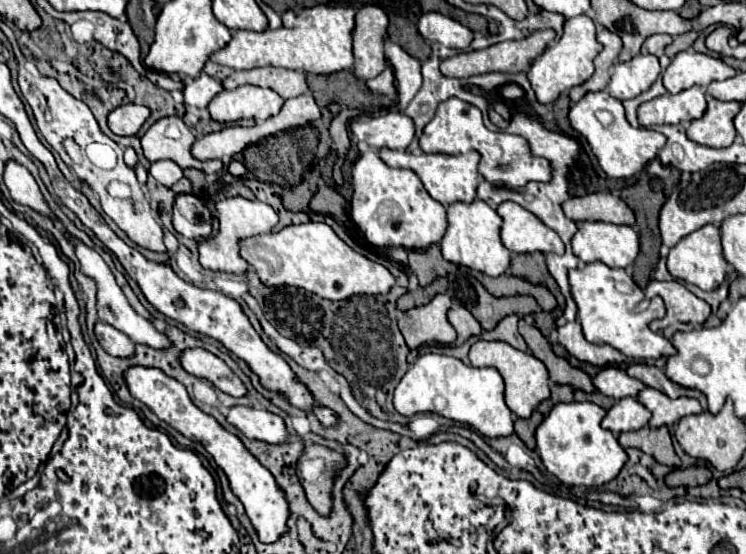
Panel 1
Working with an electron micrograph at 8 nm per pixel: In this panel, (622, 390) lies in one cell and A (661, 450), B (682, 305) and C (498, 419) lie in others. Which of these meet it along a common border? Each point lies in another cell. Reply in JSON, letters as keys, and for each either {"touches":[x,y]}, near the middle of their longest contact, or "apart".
{"A":"apart","B":"apart","C":"apart"}

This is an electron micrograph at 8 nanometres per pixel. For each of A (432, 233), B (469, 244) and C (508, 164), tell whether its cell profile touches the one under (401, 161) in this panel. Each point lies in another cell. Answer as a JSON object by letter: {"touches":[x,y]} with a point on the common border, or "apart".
{"A":{"touches":[416,174]},"B":{"touches":[461,201]},"C":{"touches":[457,154]}}

